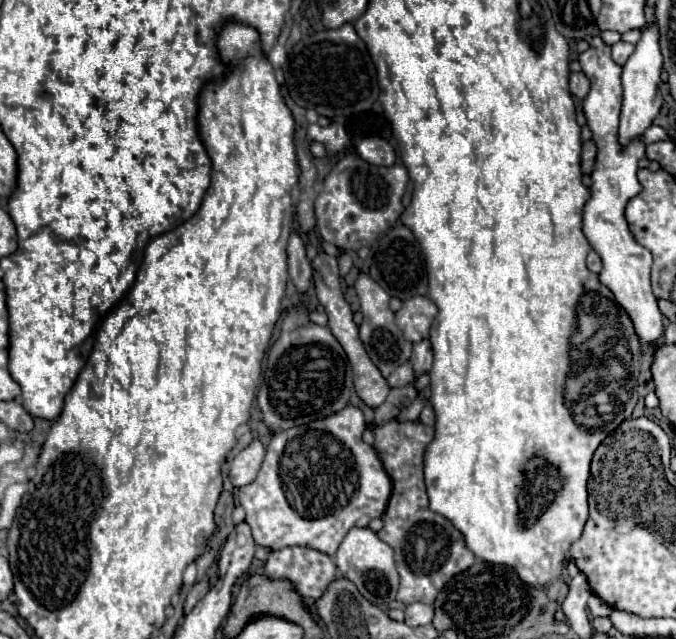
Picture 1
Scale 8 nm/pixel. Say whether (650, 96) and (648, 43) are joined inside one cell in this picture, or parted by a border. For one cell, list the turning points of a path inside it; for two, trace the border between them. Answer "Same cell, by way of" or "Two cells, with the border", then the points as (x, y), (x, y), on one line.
Same cell, by way of (651, 70)

